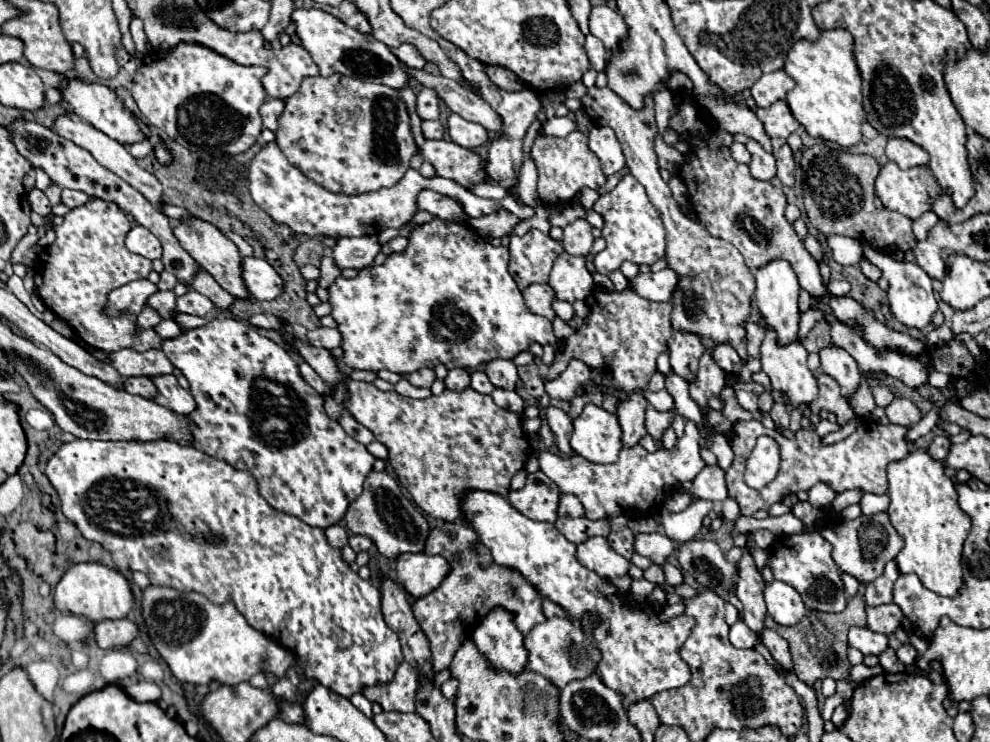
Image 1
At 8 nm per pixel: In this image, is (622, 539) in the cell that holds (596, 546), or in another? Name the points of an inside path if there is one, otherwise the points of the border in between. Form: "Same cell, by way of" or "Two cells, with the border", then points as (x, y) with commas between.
Two cells, with the border (608, 538), (608, 541), (610, 542), (612, 549), (614, 549), (616, 553), (622, 555), (622, 557), (625, 557), (626, 559), (630, 560)

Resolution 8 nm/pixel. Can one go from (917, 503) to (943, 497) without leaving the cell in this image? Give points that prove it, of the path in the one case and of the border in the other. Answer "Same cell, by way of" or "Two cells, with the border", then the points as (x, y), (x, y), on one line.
Same cell, by way of (931, 510), (946, 500)

